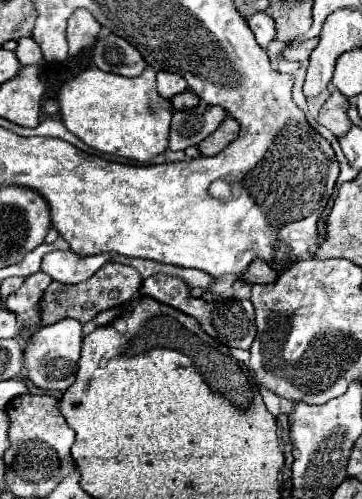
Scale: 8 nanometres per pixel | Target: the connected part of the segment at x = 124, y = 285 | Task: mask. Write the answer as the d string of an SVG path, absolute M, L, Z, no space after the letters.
M106 263L102 265L92 279L82 281L80 285L64 285L60 281L52 281L50 287L44 291L44 297L40 301L40 327L44 325L52 325L60 319L72 317L80 323L88 323L92 321L100 311L106 311L108 307L118 307L128 303L134 293L140 289L142 285L142 277L140 273L136 273L136 269L122 265L122 263Z

